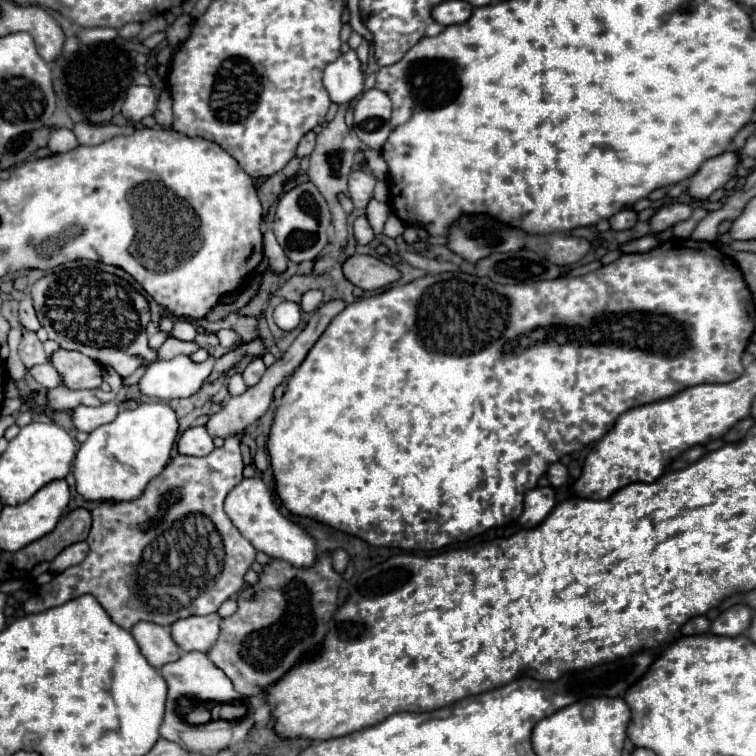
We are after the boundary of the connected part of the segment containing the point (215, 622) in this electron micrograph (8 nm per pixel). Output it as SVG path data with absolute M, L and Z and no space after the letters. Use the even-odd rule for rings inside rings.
M218 613L204 617L188 617L180 619L180 623L172 625L172 637L182 651L204 651L210 649L220 633L222 617Z

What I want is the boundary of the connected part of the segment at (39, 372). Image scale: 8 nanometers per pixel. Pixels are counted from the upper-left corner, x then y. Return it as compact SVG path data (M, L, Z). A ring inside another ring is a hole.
M46 363L46 365L36 365L30 369L30 377L42 387L42 389L54 389L62 385L62 377L58 375L58 371Z

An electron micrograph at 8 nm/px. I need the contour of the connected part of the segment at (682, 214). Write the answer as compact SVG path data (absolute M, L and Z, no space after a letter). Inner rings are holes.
M678 201L670 203L666 207L660 207L652 215L650 229L652 229L652 233L660 233L660 231L664 231L664 229L668 229L668 227L680 223L680 221L686 221L690 215L692 215L692 207L690 205L678 203Z

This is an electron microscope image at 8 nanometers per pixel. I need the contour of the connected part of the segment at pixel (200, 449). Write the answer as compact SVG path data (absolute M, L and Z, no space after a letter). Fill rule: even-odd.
M192 427L188 431L184 431L184 435L178 441L178 451L182 455L208 455L214 451L214 443L212 437L208 435L206 427Z

